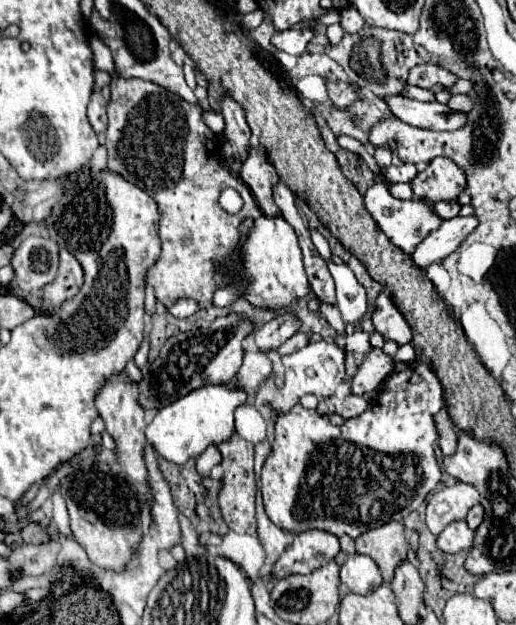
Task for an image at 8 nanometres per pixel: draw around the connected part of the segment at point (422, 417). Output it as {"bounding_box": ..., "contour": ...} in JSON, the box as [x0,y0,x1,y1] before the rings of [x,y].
{"bounding_box":[261,363,443,539],"contour":[[[411,363],[405,371],[393,373],[387,379],[379,403],[363,415],[347,419],[341,427],[317,411],[301,407],[301,403],[291,407],[289,413],[279,413],[275,419],[275,441],[261,471],[261,493],[269,519],[291,533],[323,529],[337,537],[349,535],[351,539],[389,521],[403,521],[425,501],[427,493],[433,491],[441,479],[441,469],[435,459],[437,431],[433,415],[443,405],[443,387],[431,367]]]}

